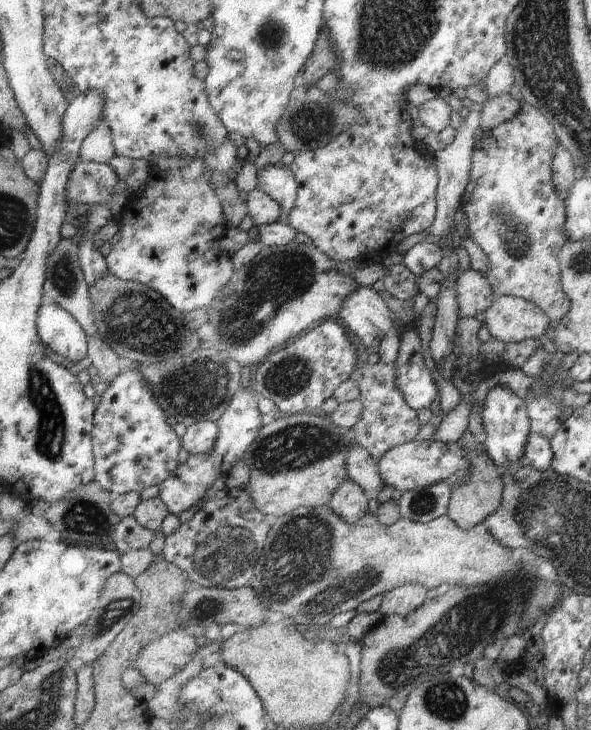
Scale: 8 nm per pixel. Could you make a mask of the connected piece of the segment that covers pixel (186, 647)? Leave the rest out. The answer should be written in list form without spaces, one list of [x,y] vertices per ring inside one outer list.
[[[184,628],[166,633],[141,650],[133,668],[141,672],[146,683],[159,687],[193,661],[200,641]]]

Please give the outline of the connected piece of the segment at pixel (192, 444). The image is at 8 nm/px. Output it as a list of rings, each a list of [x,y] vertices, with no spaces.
[[[200,421],[189,426],[182,437],[185,451],[191,455],[213,453],[219,439],[220,429],[217,421]]]

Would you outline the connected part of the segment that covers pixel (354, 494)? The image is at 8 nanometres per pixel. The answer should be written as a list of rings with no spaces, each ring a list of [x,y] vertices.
[[[351,478],[341,484],[329,502],[330,508],[350,524],[359,523],[368,514],[367,504],[369,498],[365,490]]]

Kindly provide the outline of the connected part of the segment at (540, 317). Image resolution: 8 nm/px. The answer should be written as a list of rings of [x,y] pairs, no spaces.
[[[496,297],[494,304],[486,311],[486,324],[490,335],[503,343],[521,343],[528,339],[544,339],[550,319],[539,306],[522,297]]]

